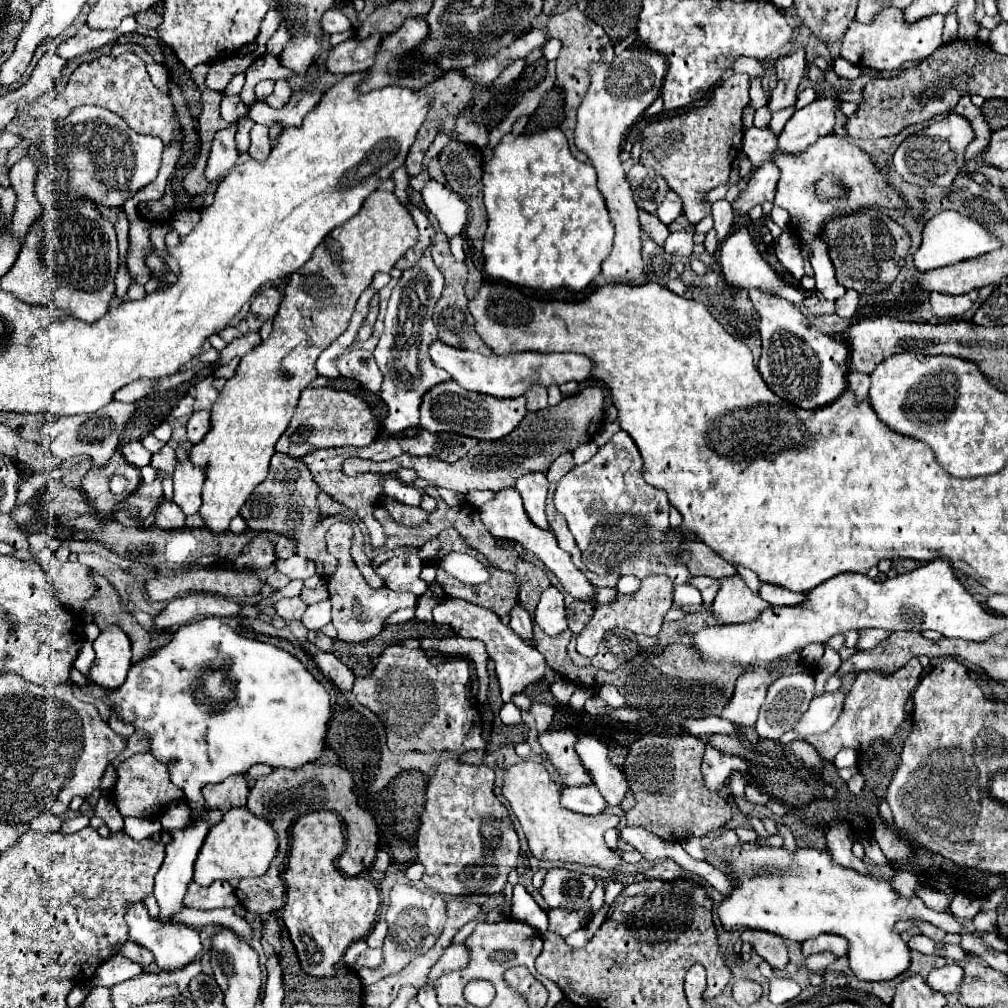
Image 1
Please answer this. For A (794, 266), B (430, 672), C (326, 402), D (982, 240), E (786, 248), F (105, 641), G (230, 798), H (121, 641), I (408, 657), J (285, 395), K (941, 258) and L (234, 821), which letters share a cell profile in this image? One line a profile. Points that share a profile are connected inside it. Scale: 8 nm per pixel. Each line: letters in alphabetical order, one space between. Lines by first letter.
A E
B I
C
D K
F H
G
J
L

